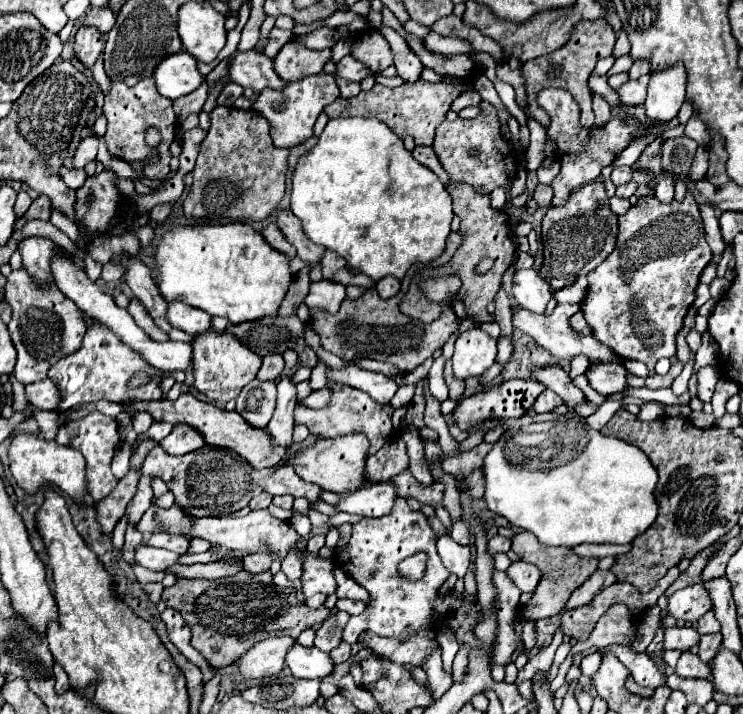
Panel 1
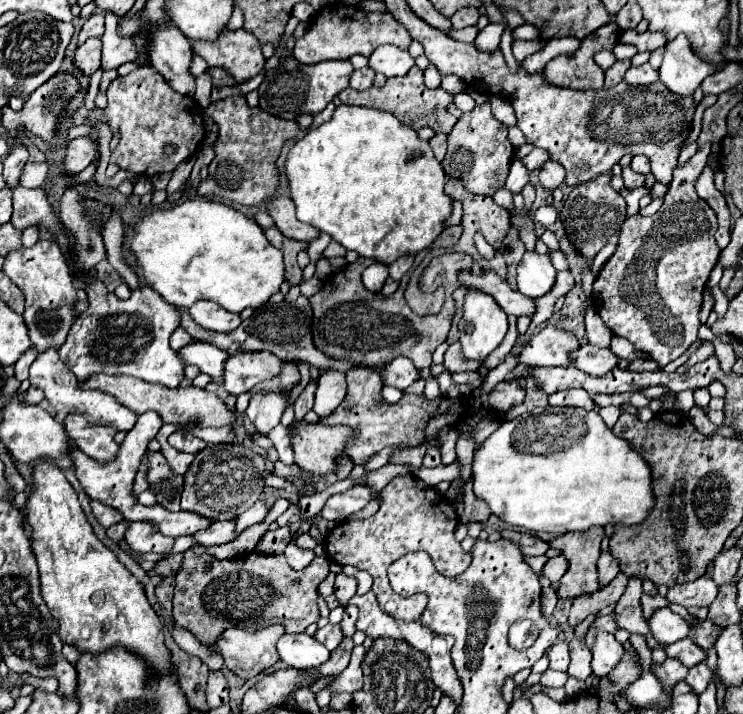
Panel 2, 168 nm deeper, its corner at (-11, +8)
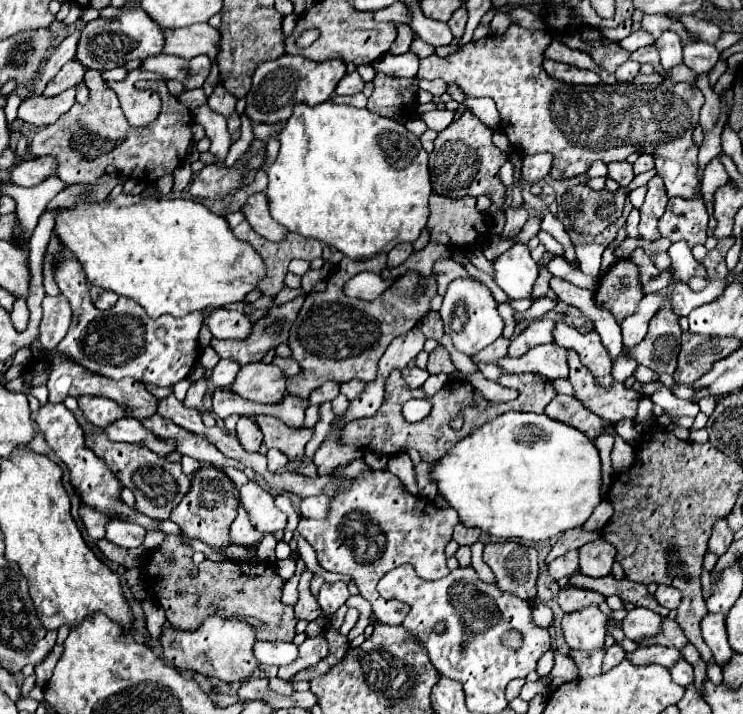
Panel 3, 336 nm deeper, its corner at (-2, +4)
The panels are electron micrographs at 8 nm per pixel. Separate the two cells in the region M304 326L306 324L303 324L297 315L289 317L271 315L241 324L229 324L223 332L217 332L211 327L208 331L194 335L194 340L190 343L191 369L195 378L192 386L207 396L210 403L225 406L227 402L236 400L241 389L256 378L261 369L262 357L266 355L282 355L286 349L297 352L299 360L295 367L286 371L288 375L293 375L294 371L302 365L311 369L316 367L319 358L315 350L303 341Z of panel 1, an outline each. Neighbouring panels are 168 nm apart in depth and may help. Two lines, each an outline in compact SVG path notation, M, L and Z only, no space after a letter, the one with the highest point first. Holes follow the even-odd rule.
M271 315L241 324L229 324L226 331L230 332L230 335L236 336L246 348L249 348L250 351L259 355L259 357L273 354L282 355L286 349L294 350L297 352L297 355L299 355L299 360L296 362L295 367L291 367L286 371L286 374L293 375L298 367L303 365L312 369L316 367L316 363L319 362L315 350L307 346L303 341L302 333L304 326L306 326L306 324L303 324L297 315L291 315L289 317Z
M212 327L208 328L208 331L194 335L194 340L190 344L191 369L195 378L192 386L207 396L210 403L225 406L227 402L236 400L241 389L256 378L261 369L262 357L250 351L236 336L230 335L226 330L217 332Z

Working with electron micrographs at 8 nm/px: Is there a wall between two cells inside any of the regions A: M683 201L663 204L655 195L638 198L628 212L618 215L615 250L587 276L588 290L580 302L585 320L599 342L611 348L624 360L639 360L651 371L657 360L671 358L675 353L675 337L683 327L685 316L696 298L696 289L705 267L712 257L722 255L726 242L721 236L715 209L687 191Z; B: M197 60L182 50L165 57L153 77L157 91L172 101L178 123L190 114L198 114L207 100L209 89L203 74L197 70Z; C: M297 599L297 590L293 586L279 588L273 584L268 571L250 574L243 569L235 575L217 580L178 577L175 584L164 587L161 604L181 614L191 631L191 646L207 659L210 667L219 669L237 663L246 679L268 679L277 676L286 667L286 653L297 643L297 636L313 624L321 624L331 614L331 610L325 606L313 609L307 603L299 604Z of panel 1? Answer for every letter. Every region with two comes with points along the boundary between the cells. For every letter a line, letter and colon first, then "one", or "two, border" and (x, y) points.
A: two, border (699, 202), (698, 207), (705, 240), (712, 256)
B: two, border (204, 81), (192, 91), (171, 100)
C: two, border (295, 639), (290, 635), (267, 636), (255, 643), (237, 662)

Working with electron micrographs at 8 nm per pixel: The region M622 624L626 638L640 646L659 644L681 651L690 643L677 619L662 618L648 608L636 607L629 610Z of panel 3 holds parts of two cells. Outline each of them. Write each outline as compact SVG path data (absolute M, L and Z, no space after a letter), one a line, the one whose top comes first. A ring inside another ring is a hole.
M636 607L628 611L622 620L622 630L626 638L640 643L642 640L654 639L662 635L663 618L648 608Z
M664 617L662 622L662 635L654 636L654 639L642 640L639 645L648 646L659 644L670 648L677 648L677 650L681 651L689 643L689 639L685 636L685 631L681 628L677 619L672 620L671 618Z

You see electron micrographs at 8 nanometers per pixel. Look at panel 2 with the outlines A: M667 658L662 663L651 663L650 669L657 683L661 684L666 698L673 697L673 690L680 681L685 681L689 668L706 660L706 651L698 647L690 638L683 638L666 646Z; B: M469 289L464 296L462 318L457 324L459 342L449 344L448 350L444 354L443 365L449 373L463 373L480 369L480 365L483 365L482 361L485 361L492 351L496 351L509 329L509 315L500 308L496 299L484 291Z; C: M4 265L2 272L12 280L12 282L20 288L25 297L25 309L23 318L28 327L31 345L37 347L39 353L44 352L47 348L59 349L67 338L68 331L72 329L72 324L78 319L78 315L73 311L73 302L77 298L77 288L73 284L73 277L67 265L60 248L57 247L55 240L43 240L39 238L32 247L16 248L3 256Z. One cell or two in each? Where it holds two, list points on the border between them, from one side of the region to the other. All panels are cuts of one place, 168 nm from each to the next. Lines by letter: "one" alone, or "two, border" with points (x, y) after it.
A: two, border (667, 657), (675, 657), (688, 669)
B: two, border (459, 341), (462, 352), (468, 358), (483, 360)
C: one

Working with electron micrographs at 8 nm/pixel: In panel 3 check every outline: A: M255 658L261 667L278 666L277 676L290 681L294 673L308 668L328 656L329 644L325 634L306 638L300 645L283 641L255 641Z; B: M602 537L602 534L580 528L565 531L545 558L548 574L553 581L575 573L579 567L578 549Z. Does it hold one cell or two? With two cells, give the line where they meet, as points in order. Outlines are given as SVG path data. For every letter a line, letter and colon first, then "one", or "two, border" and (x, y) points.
A: two, border (298, 646), (297, 658), (293, 662), (279, 667)
B: two, border (577, 550), (572, 549), (558, 555), (547, 564)

